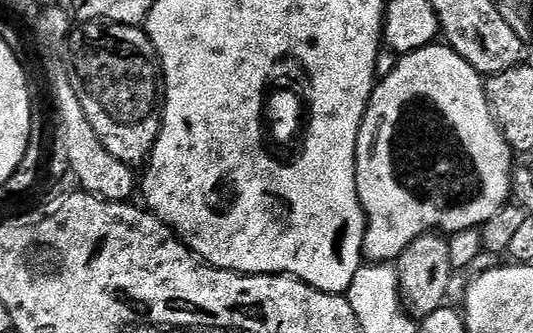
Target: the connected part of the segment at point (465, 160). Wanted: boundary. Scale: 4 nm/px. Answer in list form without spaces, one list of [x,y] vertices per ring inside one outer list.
[[[446,45],[422,47],[413,53],[402,56],[397,69],[393,69],[393,73],[389,73],[389,77],[376,82],[367,112],[361,121],[361,133],[357,137],[357,193],[367,218],[367,232],[363,242],[364,256],[371,261],[395,261],[414,239],[422,235],[430,235],[435,232],[454,233],[470,227],[482,228],[483,224],[488,223],[498,211],[502,211],[504,207],[508,206],[509,200],[512,198],[513,162],[511,163],[511,158],[513,158],[512,149],[505,141],[501,129],[495,124],[495,118],[489,109],[484,76],[479,75],[477,69],[473,69],[473,65],[469,65],[469,61],[465,61],[465,57],[461,57]]]

